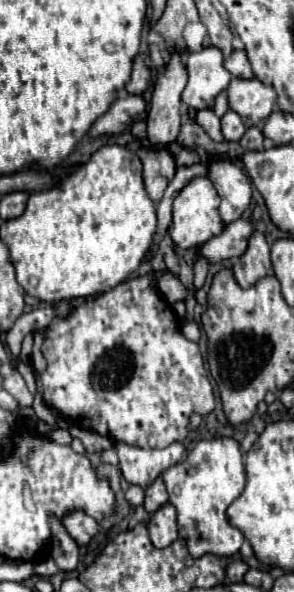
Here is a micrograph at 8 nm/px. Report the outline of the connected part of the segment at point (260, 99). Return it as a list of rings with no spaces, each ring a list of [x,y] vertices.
[[[233,78],[229,88],[229,108],[235,110],[247,128],[261,124],[271,112],[277,102],[277,94],[271,86],[265,86],[257,78],[253,80],[239,80]]]

